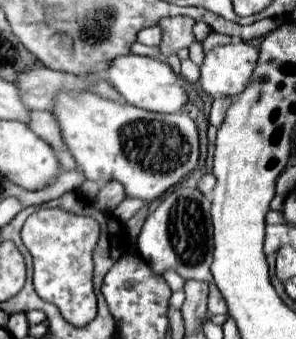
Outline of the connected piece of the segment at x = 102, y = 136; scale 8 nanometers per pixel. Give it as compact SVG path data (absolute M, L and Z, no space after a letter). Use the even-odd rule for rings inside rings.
M62 93L56 97L54 117L60 123L62 137L68 149L74 153L78 167L84 171L86 179L96 183L108 183L116 179L124 185L126 197L154 201L172 185L176 185L184 175L188 175L200 157L200 143L198 143L198 127L186 113L152 113L146 109L138 109L128 103L102 99L100 95L86 95L86 93Z

